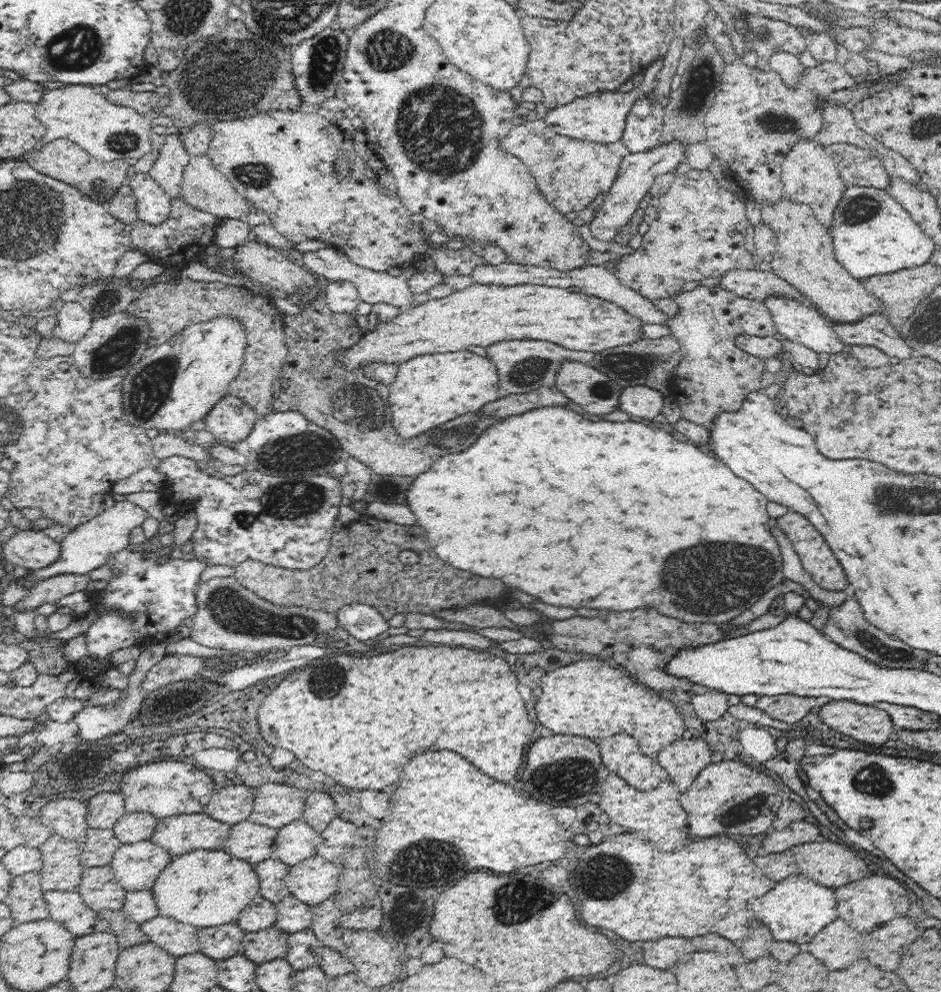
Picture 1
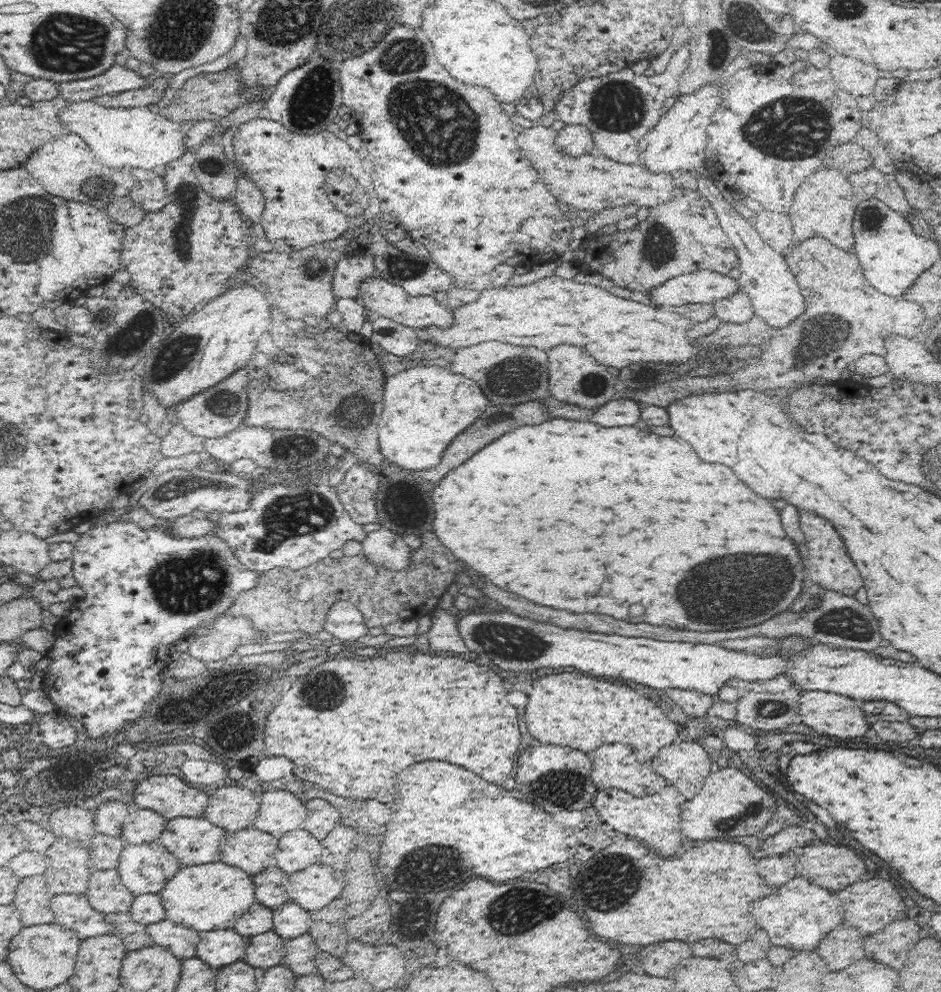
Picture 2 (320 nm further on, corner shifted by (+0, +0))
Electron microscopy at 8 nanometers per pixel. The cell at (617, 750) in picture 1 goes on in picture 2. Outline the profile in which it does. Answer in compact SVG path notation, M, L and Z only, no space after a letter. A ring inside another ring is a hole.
M604 744L592 752L592 782L596 788L618 788L634 796L648 796L666 786L666 780L640 762L626 744Z

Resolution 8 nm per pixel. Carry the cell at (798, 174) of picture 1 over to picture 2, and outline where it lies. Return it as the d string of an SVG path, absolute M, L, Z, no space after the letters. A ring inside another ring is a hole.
M820 168L820 172L808 176L806 182L796 190L792 202L792 224L796 242L802 242L810 236L822 236L842 250L852 248L854 246L854 236L850 236L852 218L858 206L854 192L857 191L852 189L852 184L848 182L848 178L844 178L844 174L840 174L840 178L836 177L836 169L830 172L826 168Z

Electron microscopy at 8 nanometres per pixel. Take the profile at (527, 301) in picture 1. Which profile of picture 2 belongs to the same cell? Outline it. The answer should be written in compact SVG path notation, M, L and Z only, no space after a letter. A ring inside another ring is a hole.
M557 275L546 278L542 282L542 288L554 300L540 300L540 282L530 284L530 286L518 286L518 288L516 285L510 285L510 288L500 288L498 292L496 292L496 288L484 290L476 302L452 310L454 322L456 322L452 328L430 327L426 329L426 332L430 334L428 342L435 344L435 346L460 348L460 346L480 344L486 340L500 340L500 342L510 342L516 346L536 346L540 350L554 348L558 344L574 344L574 346L588 350L590 356L594 356L600 364L608 364L608 366L616 366L616 368L622 368L622 366L628 366L634 362L686 364L686 362L694 360L701 352L701 344L695 342L692 346L690 337L686 336L686 326L694 328L695 323L690 318L686 320L682 314L666 312L656 306L642 306L640 302L614 296L600 286L578 284L572 279L562 279Z

